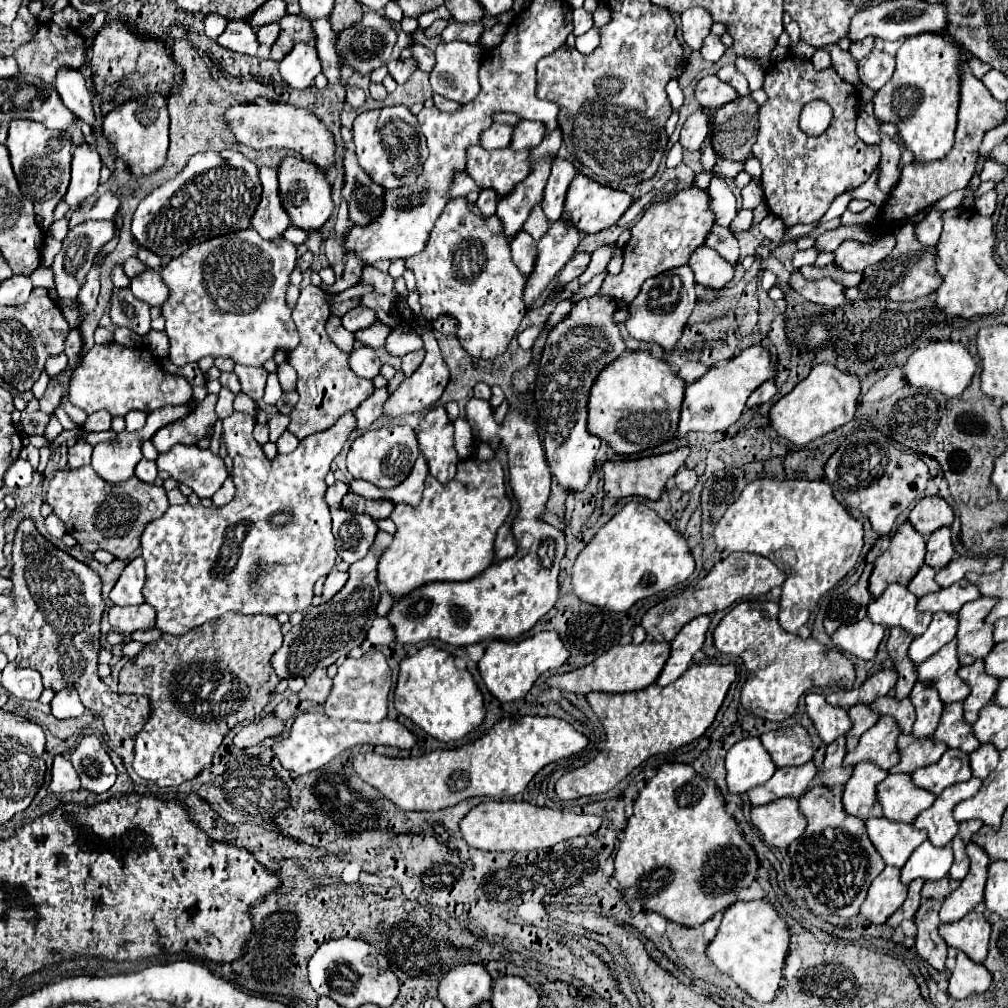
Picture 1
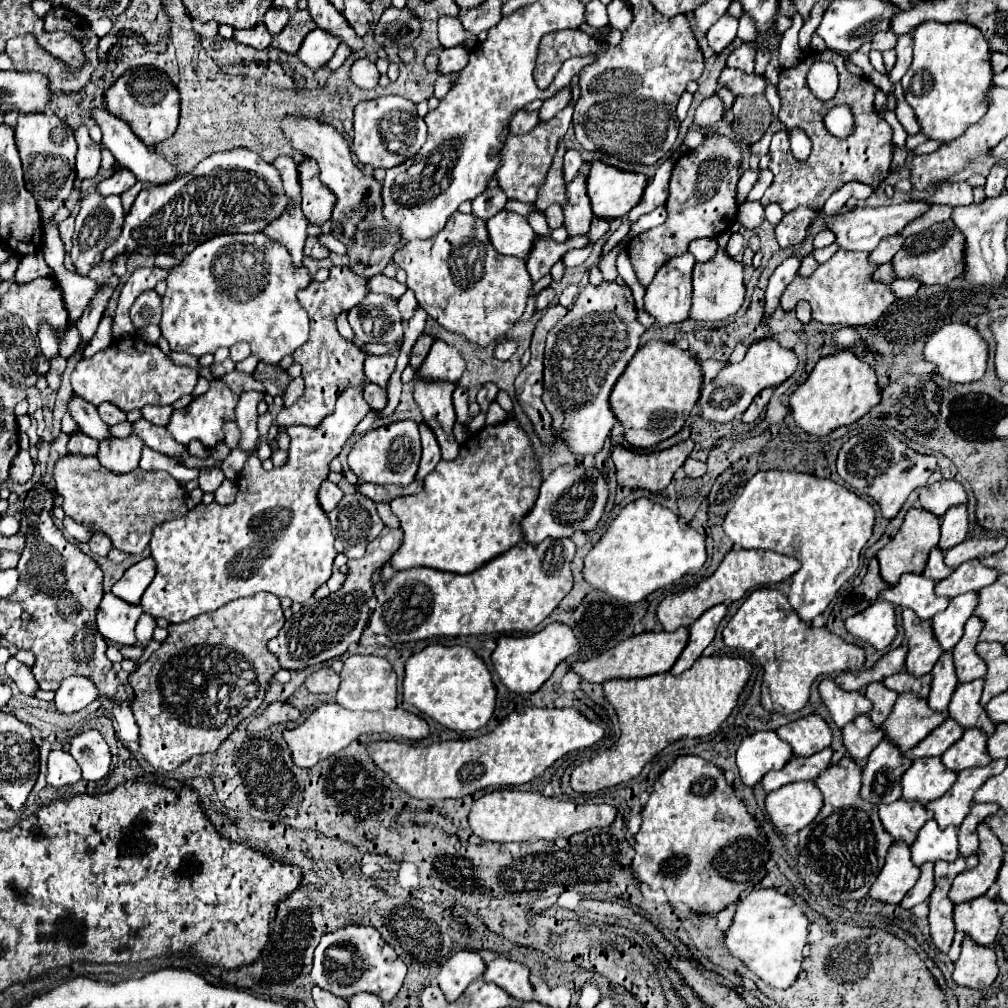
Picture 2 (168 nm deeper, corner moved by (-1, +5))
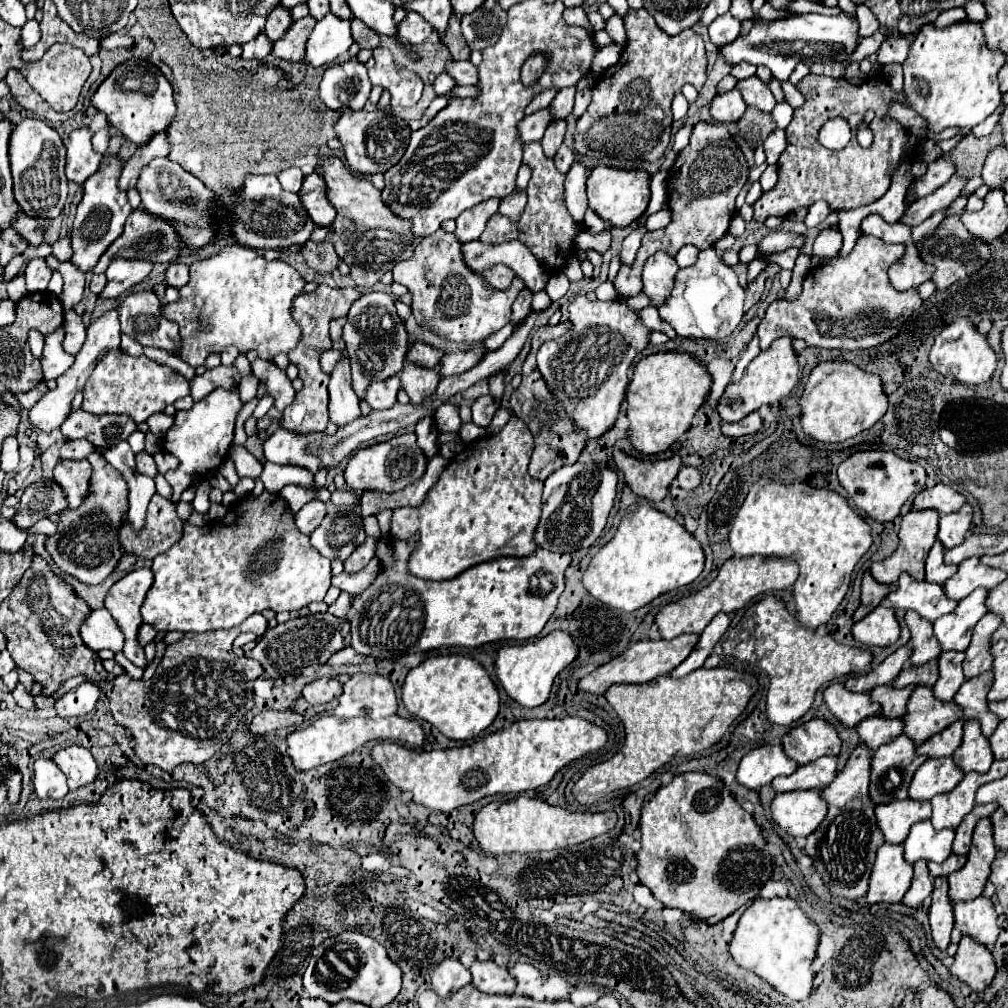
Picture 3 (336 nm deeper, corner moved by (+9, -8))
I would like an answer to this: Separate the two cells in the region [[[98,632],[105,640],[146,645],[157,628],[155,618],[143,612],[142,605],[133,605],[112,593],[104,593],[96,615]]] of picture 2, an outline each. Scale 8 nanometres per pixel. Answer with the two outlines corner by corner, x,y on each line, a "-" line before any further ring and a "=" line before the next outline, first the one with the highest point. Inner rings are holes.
104,593
96,615
98,632
105,640
138,645
134,628
142,614
142,605
133,605
112,593
=
143,612
141,617
136,622
135,634
136,634
136,641
139,645
146,645
149,641
152,640
154,629
157,628
157,624
155,618

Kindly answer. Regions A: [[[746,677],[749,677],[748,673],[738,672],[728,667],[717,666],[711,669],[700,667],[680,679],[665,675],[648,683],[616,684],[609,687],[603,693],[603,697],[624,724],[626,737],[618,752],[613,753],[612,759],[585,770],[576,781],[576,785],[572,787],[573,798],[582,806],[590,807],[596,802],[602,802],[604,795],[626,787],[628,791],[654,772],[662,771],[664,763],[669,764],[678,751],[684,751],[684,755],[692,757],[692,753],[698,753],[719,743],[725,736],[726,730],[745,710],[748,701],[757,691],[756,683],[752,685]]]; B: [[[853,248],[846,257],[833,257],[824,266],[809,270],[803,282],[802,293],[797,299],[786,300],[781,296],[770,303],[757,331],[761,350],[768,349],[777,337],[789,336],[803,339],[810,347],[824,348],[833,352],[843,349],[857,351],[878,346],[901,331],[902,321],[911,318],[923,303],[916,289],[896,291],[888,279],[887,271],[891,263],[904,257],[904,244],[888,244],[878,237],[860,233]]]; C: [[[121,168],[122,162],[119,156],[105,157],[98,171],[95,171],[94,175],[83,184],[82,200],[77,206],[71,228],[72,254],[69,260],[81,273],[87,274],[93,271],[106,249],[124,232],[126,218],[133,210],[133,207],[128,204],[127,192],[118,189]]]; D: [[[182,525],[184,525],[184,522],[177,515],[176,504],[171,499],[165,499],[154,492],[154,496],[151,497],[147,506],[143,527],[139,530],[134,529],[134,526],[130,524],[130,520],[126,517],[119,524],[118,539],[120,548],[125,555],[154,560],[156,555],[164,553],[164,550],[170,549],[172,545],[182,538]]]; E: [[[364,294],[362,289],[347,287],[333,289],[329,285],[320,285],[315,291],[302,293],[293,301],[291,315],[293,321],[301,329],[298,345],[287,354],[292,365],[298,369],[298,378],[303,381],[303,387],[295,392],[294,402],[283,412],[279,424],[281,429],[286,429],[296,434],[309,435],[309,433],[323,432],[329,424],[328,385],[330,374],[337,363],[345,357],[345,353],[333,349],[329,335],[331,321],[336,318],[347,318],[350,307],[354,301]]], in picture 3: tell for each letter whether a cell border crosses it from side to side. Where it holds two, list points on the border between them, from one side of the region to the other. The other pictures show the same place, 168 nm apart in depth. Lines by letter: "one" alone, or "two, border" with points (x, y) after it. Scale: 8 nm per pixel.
A: one
B: one
C: one
D: one
E: two, border (330, 348), (321, 354), (319, 363), (329, 374)

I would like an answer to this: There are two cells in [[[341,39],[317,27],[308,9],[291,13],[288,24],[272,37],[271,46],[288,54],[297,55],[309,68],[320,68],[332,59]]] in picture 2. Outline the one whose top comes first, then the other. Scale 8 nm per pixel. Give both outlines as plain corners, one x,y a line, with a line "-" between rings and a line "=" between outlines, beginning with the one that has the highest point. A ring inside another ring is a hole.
308,9
296,10
291,13
288,24
280,33
272,37
271,46
288,54
297,55
298,49
302,42
306,39
309,32
315,30
316,22
=
316,27
315,30
309,32
300,45
297,57
301,63
309,68
320,68
332,59
332,55
341,42
337,35
332,35
332,33
325,32
322,28

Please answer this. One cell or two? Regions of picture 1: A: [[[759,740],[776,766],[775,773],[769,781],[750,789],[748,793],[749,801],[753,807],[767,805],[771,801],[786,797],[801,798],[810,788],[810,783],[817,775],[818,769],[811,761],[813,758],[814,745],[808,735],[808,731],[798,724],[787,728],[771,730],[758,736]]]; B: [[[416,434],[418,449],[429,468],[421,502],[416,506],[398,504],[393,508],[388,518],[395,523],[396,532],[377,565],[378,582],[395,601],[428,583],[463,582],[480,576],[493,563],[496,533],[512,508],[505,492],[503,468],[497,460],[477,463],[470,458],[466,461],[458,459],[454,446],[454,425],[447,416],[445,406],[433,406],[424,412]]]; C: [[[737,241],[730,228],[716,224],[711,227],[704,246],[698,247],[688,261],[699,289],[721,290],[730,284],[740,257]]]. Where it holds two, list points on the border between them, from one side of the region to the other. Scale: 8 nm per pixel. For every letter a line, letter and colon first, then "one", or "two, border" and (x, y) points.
A: two, border (810, 760), (803, 764), (778, 766), (776, 768)
B: two, border (460, 461), (455, 467), (453, 478), (446, 482), (443, 483), (431, 474), (428, 475)
C: two, border (704, 246), (713, 248), (734, 266)

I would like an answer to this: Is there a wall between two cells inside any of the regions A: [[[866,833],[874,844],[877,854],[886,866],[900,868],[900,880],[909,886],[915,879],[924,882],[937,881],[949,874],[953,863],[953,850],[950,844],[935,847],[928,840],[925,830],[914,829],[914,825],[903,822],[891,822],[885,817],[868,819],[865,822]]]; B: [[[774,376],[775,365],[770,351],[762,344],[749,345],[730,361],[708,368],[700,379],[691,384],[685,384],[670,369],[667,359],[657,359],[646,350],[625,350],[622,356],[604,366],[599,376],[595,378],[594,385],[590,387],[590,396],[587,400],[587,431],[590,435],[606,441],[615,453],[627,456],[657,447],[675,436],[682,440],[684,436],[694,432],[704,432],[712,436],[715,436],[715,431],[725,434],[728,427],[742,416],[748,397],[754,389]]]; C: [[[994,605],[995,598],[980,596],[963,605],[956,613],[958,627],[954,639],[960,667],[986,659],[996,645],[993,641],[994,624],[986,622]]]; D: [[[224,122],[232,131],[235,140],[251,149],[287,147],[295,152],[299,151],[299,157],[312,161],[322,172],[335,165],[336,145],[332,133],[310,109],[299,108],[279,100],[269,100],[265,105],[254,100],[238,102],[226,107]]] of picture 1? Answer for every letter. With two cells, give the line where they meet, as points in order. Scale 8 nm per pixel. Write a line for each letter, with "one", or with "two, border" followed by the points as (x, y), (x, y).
A: two, border (927, 840), (912, 853), (899, 867)
B: two, border (686, 384), (679, 410), (676, 435)
C: one
D: one

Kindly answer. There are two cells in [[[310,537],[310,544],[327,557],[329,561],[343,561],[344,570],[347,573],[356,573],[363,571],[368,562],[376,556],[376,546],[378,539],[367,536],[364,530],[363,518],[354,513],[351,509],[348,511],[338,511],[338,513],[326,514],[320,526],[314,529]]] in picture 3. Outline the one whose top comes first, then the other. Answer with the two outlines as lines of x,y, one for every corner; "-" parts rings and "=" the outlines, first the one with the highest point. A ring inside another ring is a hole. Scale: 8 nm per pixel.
349,509
326,514
320,526
309,537
314,549
330,562
345,562
366,541
367,534
363,518
=
367,536
366,541
359,545
351,557
348,557
344,564
344,570
347,573
356,573
357,571
363,571
368,565
368,562
376,556
376,546
378,545
378,539

